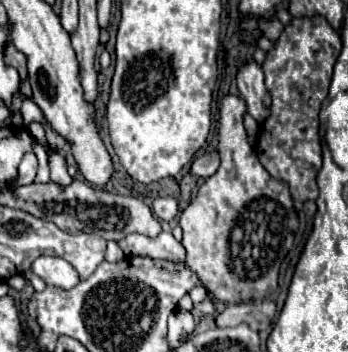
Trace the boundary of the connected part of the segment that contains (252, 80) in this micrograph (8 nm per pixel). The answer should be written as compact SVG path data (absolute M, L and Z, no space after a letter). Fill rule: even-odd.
M256 61L246 63L238 71L236 81L238 81L238 91L240 91L242 99L246 101L248 113L258 123L262 123L270 115L270 95L268 95L266 85L264 85L262 67Z

